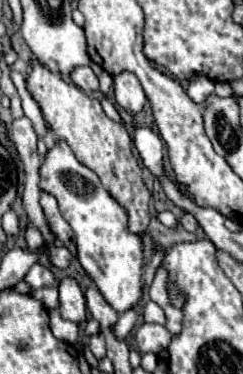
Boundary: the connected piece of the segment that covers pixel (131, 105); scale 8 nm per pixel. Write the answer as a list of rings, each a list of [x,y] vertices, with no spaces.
[[[131,73],[125,75],[115,75],[115,97],[117,103],[127,111],[127,113],[139,113],[147,101],[141,83],[137,83],[137,77]]]

